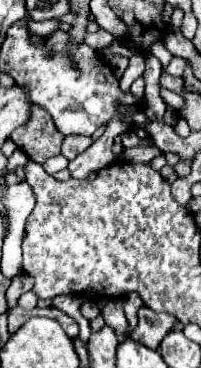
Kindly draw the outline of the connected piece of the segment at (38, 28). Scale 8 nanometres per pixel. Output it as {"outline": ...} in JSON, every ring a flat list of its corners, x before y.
{"outline":[[29,17,27,18,27,24,29,26,29,30,31,30,32,34,36,35,48,35,54,30,58,28,60,22,58,20,46,20,43,22,35,22,31,20]]}

